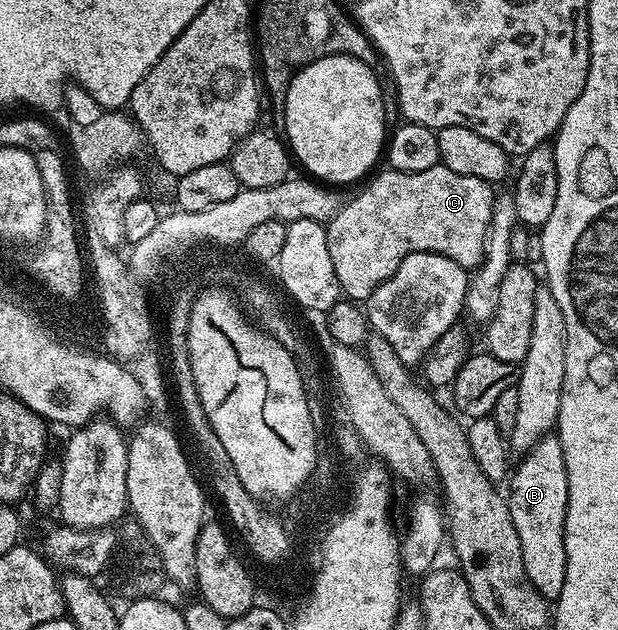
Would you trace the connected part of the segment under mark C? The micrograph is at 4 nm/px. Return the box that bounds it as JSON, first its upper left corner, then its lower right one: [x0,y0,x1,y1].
[326,164,496,304]

